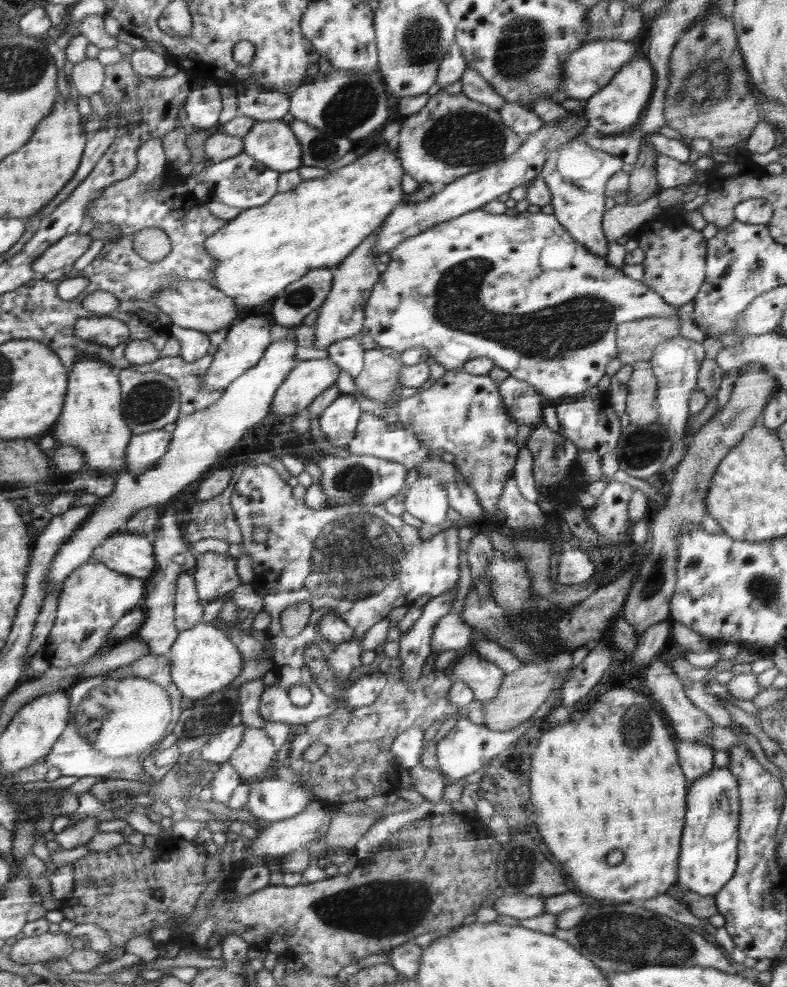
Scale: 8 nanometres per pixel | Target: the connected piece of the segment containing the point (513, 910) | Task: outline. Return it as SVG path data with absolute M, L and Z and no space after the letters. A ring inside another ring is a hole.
M498 893L498 898L494 902L494 910L499 915L512 916L512 922L517 922L521 919L544 914L544 912L547 912L547 908L544 905L546 905L546 902L542 897Z

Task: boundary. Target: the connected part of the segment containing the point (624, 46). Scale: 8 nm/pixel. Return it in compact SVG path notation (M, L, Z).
M622 40L589 41L582 48L571 53L571 58L563 66L560 92L568 94L570 99L590 99L602 90L627 66L628 62L638 56L639 50L631 42Z

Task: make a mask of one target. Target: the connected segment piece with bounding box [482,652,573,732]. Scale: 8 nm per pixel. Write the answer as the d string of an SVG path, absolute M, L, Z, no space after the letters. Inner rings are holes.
M571 652L558 653L555 658L547 660L542 665L526 663L522 667L512 666L510 672L503 679L499 694L484 705L484 722L482 722L482 725L490 728L490 730L504 732L529 720L535 712L538 712L540 705L548 700L554 690L567 682L568 671L572 671L572 667Z

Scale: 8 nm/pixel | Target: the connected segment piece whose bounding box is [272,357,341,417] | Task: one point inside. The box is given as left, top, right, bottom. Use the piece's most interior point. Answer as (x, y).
(309, 379)

